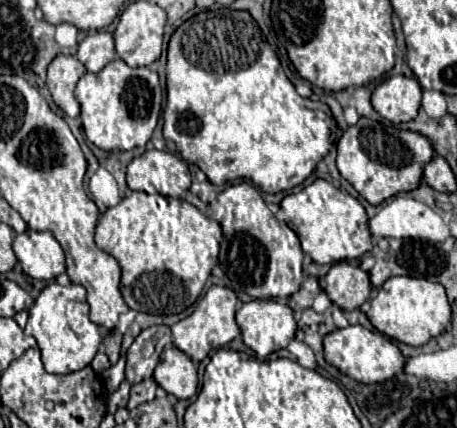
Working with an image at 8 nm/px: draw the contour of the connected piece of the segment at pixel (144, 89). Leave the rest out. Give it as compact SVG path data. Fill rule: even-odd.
M113 59L99 73L85 73L75 89L81 105L85 137L103 151L131 151L145 147L161 113L161 85L149 67L129 67L123 59Z

